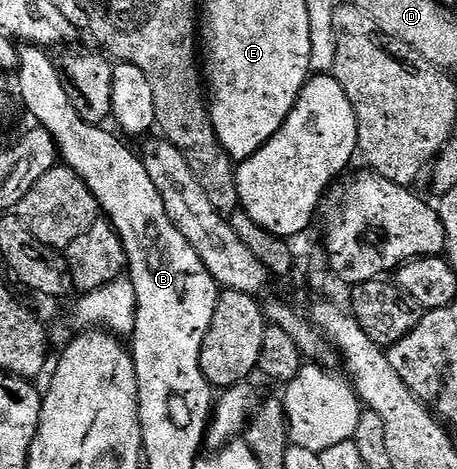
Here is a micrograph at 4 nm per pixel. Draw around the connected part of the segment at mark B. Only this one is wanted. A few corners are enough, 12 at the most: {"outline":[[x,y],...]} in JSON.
{"outline":[[42,46],[20,98],[124,245],[140,418],[209,420],[221,287]]}

